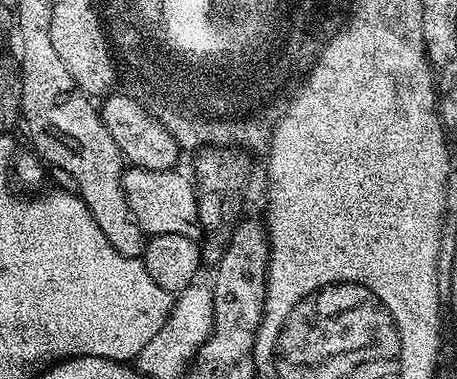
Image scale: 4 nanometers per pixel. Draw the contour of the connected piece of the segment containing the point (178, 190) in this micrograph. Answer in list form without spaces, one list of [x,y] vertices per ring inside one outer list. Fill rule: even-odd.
[[[140,168],[126,169],[125,175],[121,177],[121,183],[125,188],[125,198],[129,201],[129,209],[133,217],[140,223],[141,229],[146,235],[154,234],[187,234],[196,235],[199,230],[198,201],[199,194],[194,183],[185,174],[180,174],[180,169],[171,170],[142,170]]]

